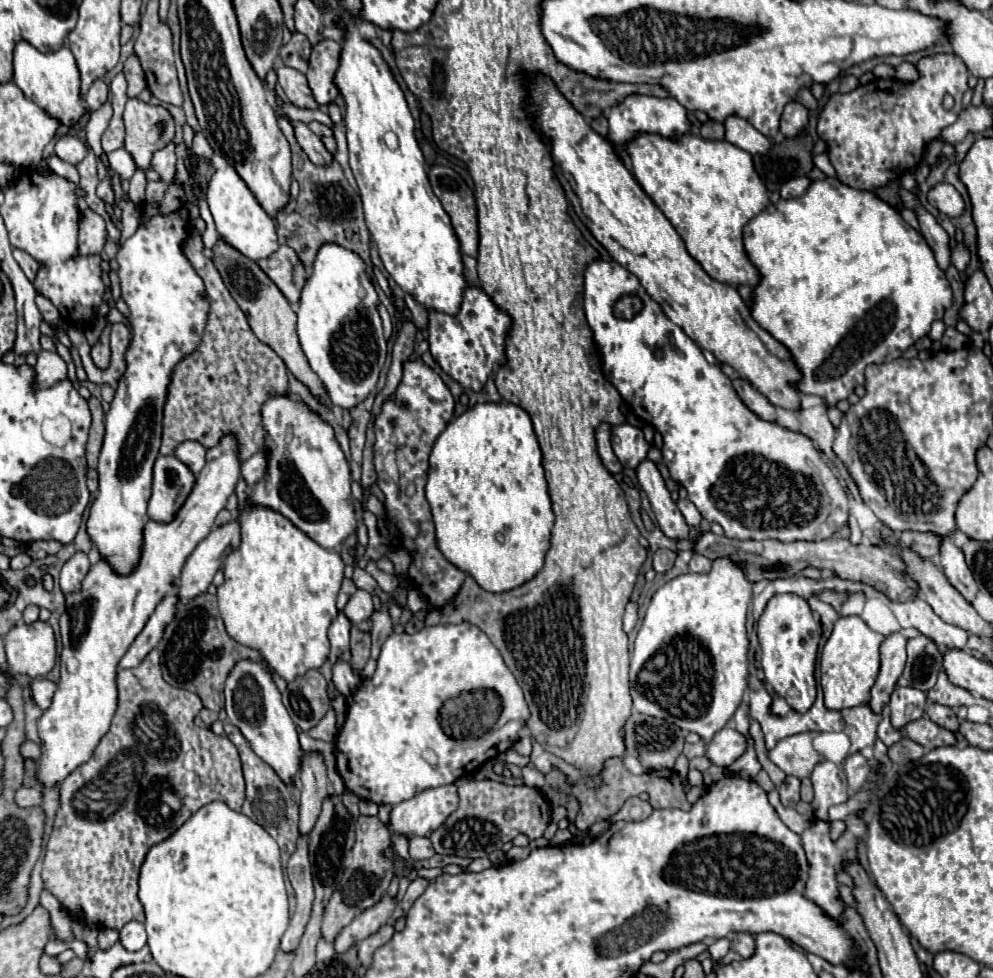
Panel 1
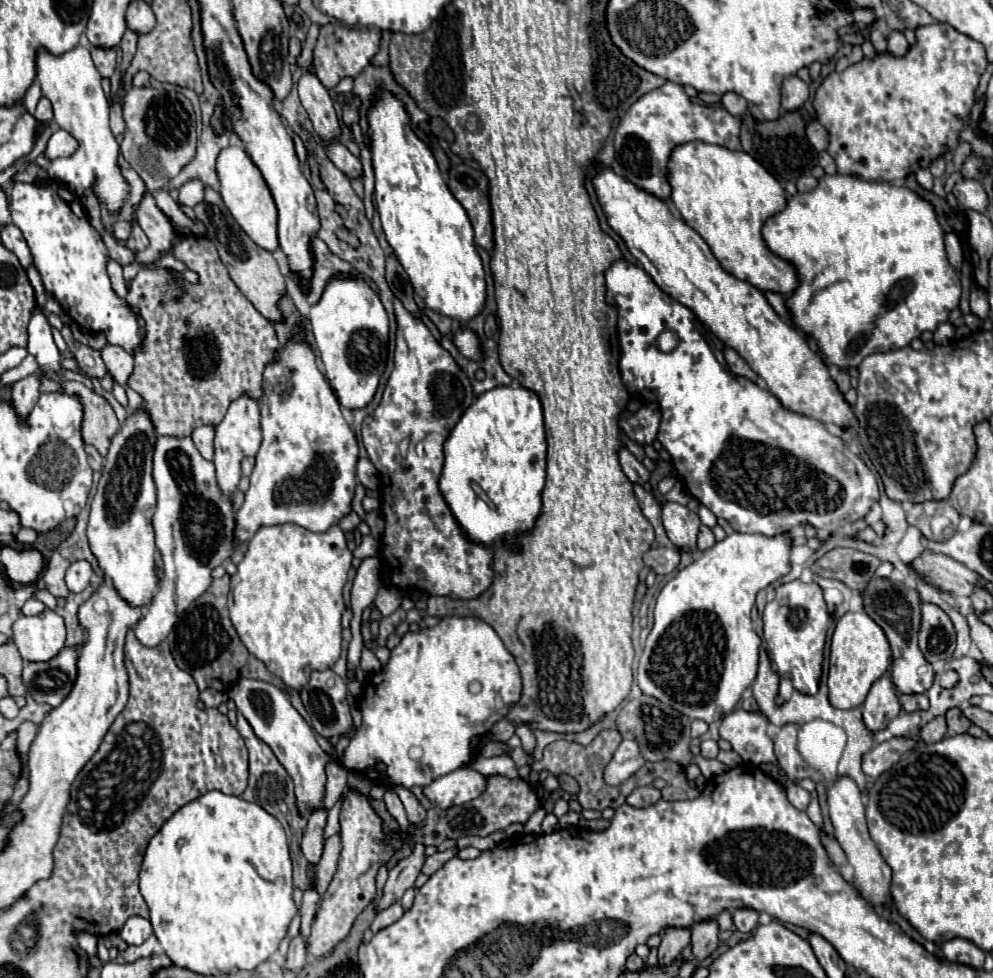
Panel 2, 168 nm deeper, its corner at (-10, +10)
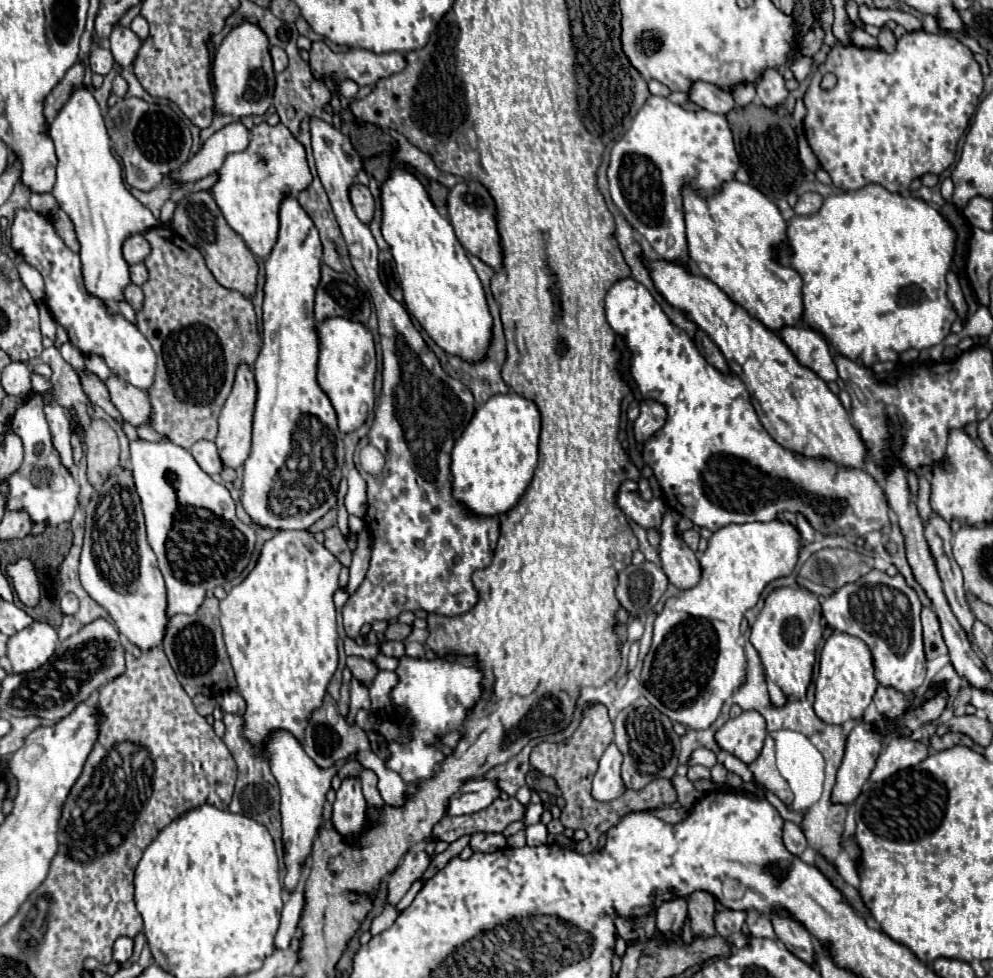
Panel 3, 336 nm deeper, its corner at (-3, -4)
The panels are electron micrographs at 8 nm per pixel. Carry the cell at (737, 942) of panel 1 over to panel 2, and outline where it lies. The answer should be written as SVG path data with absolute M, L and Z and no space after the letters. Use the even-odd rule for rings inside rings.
M736 910L732 914L732 918L734 918L736 930L740 930L744 934L750 934L758 926L758 912L754 912L754 910Z

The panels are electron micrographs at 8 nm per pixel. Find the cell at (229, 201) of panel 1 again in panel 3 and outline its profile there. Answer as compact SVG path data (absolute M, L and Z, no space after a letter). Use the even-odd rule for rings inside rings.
M267 122L251 128L251 142L243 152L227 156L219 170L219 182L213 188L217 206L221 208L227 224L245 240L247 248L267 258L277 242L279 206L287 196L307 190L313 176L307 166L303 144L283 126L269 126Z

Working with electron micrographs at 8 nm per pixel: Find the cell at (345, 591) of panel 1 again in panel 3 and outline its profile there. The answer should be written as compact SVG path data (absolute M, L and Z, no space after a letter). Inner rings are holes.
M331 526L331 528L323 530L323 534L325 534L323 546L325 546L343 566L349 566L349 564L351 564L351 550L349 550L343 534L339 532L339 528L337 528L337 526Z

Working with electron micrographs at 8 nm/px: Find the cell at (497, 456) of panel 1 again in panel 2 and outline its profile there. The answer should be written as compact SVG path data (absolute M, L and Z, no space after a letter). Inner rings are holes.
M498 386L498 388L492 388L484 394L480 394L476 398L476 402L466 408L466 412L462 414L462 418L458 420L458 424L454 426L454 430L450 432L450 436L446 438L444 442L444 468L442 468L442 474L440 474L440 492L446 500L446 504L450 506L456 522L460 524L462 532L466 534L466 538L474 544L484 544L484 546L496 546L496 544L504 544L506 548L510 548L512 552L520 552L522 546L520 546L520 538L524 534L530 534L536 526L536 520L540 518L542 514L542 490L544 490L544 484L546 484L546 432L544 432L544 420L542 420L542 404L538 400L538 396L532 392L532 390L526 390L526 388L512 388L512 386Z

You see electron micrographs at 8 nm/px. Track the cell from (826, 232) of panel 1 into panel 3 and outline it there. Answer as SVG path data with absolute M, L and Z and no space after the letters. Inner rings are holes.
M869 184L855 192L843 192L837 196L825 198L823 208L815 216L793 216L791 226L787 228L787 246L781 246L777 258L783 264L795 268L803 278L803 292L805 292L803 320L805 320L805 324L809 324L813 330L819 330L829 340L829 344L833 346L835 352L857 362L859 366L871 366L875 362L895 362L897 354L905 352L909 348L925 350L935 344L941 344L943 338L951 332L951 324L957 320L957 312L953 310L953 306L947 298L945 276L951 270L951 262L953 262L953 254L955 254L955 238L957 238L957 234L951 228L951 224L933 206L929 206L921 198L901 196L901 194L885 190L879 184Z

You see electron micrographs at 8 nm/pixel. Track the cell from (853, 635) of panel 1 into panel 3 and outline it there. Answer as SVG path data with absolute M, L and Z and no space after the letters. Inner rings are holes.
M833 632L829 636L829 640L825 642L821 656L819 656L819 678L815 682L815 702L813 702L815 714L827 724L843 724L851 718L861 718L865 708L871 704L877 684L879 682L875 680L875 674L871 668L871 652L867 652L867 644L855 636L849 636L843 632Z

